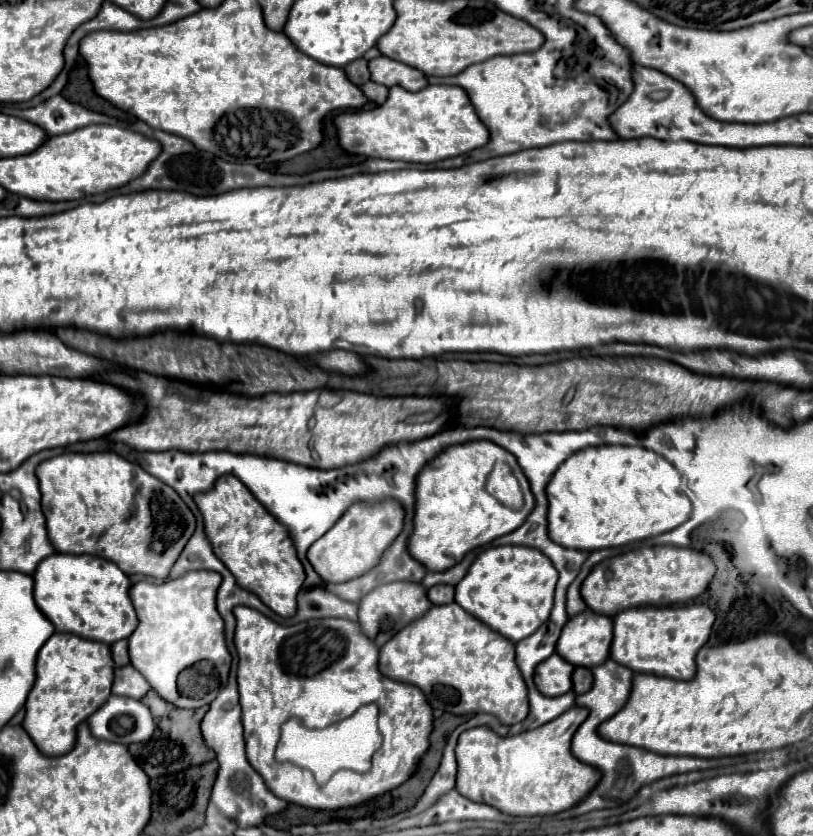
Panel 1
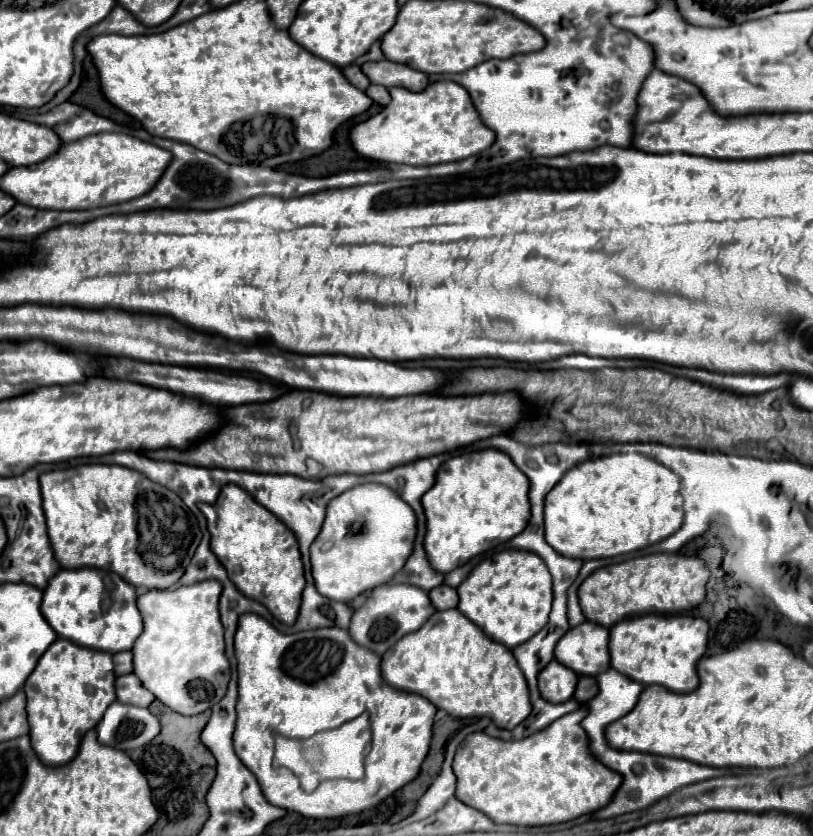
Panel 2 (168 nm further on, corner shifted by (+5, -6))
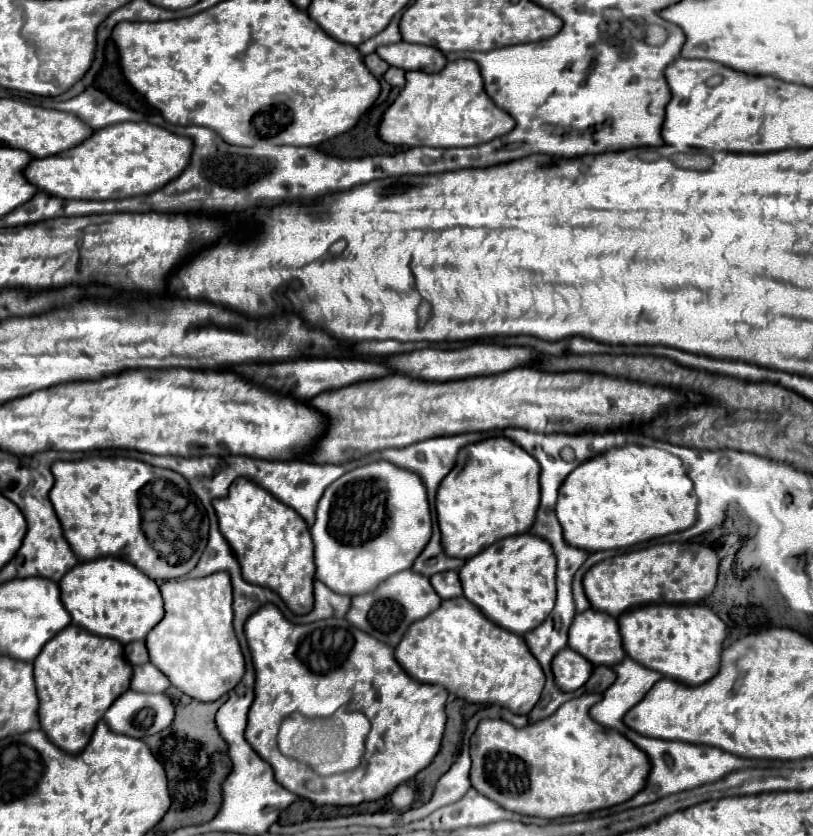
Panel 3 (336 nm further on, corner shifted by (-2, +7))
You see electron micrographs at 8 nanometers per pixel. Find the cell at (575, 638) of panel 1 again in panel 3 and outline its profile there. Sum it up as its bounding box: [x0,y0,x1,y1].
[569,608,627,666]

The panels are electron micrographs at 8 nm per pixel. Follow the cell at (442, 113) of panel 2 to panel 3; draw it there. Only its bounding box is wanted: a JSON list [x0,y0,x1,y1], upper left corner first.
[379,60,515,146]

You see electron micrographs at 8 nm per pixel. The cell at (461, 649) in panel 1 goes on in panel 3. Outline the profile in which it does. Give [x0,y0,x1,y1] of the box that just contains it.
[395,596,545,714]

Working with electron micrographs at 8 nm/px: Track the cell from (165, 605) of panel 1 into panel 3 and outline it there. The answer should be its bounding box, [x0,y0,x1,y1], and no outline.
[147,572,245,702]

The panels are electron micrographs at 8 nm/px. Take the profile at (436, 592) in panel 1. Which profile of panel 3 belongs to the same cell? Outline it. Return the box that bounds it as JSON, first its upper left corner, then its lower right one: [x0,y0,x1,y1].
[431,570,461,598]

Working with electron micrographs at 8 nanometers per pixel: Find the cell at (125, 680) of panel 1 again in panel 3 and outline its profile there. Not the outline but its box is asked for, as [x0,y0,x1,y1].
[131,662,169,692]

